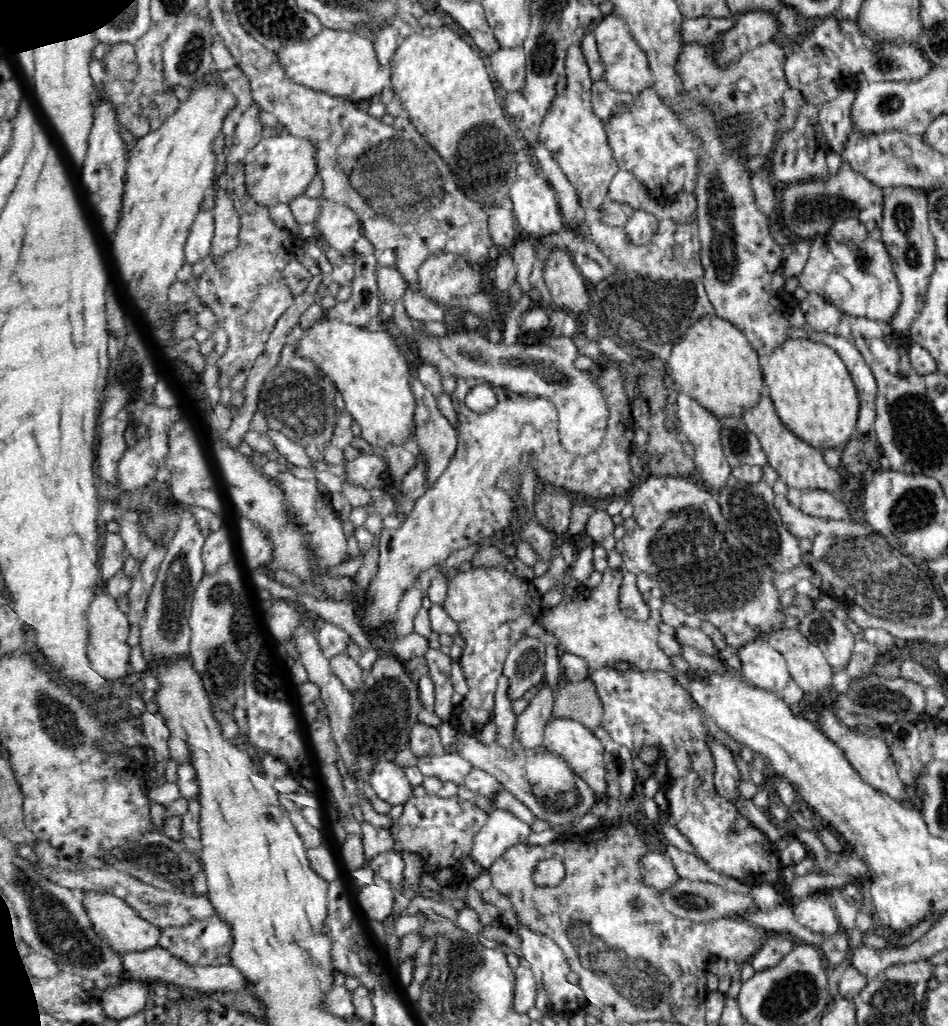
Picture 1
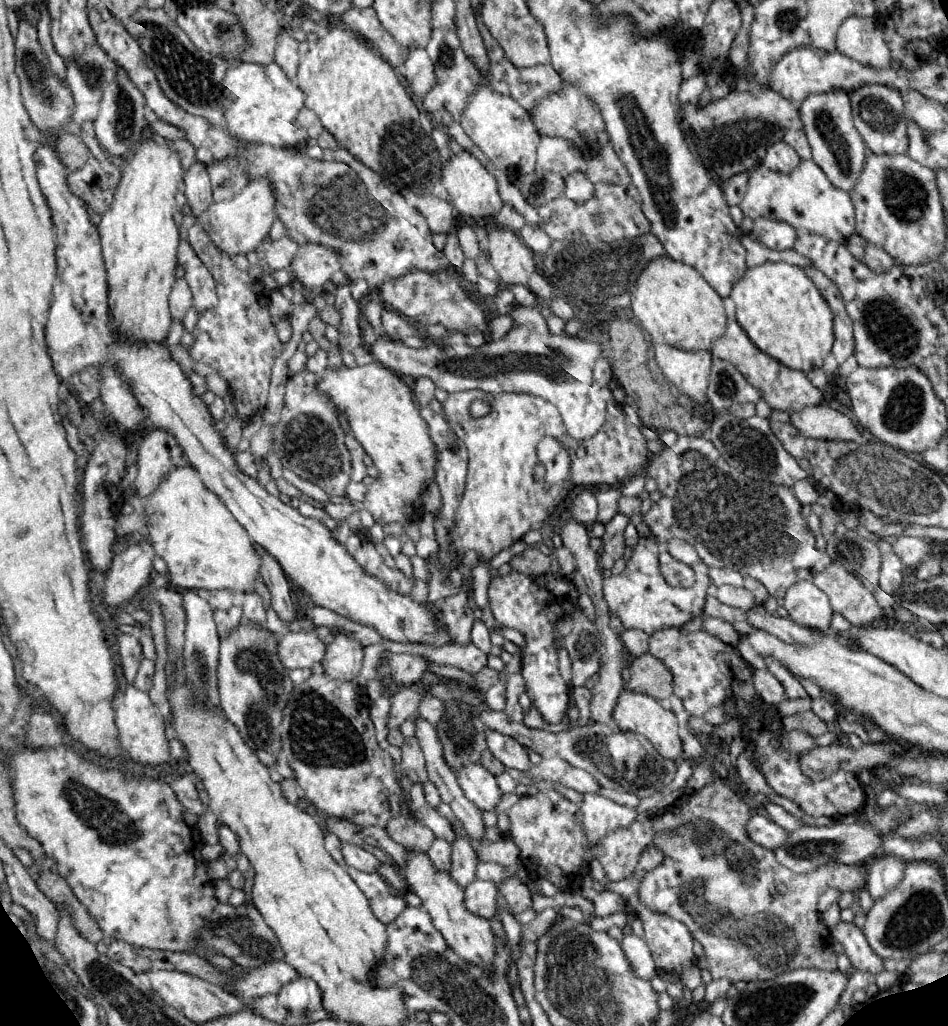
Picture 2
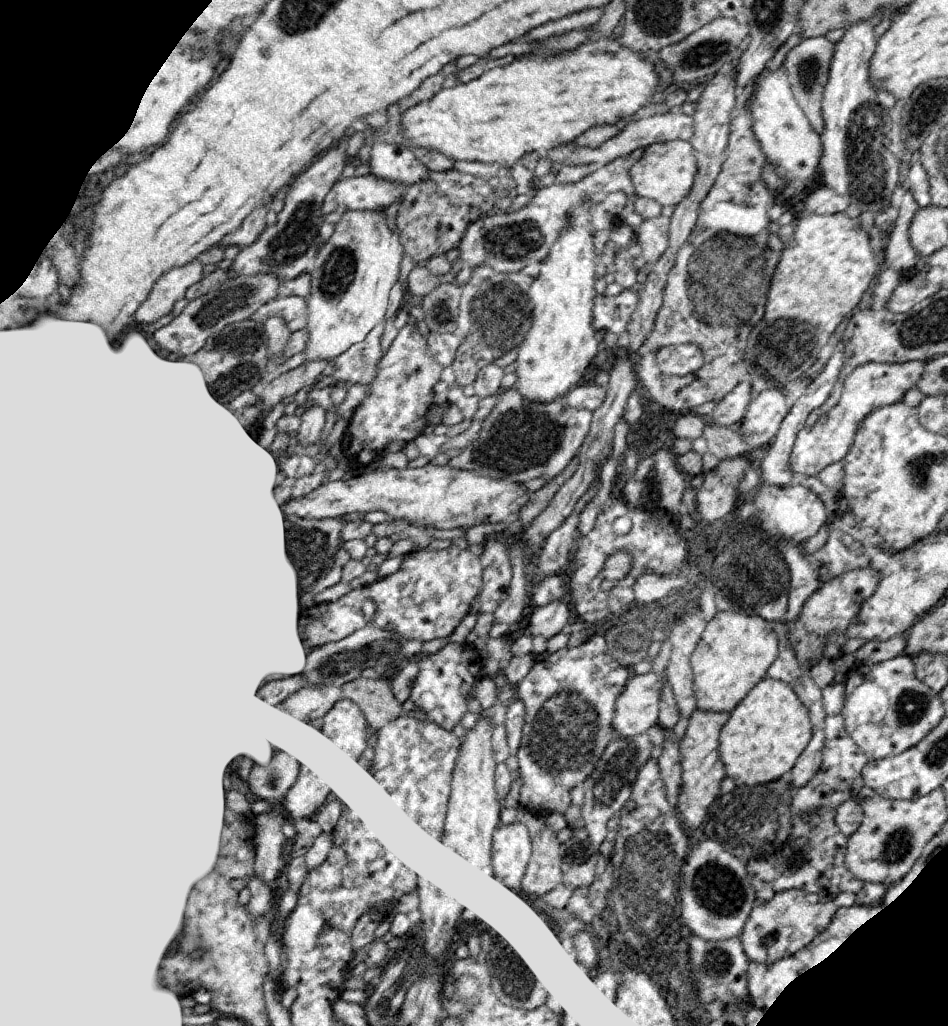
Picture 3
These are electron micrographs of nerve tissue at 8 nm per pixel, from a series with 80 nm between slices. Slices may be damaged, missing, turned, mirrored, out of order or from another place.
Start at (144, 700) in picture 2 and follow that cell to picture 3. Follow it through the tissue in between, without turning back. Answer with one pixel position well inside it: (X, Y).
(168, 289)

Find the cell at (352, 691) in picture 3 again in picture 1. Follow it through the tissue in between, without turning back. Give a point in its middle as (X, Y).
(579, 701)

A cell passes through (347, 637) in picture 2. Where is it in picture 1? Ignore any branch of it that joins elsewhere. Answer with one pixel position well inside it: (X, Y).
(280, 619)

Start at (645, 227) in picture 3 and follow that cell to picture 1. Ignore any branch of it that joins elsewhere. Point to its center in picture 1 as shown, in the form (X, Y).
(336, 226)

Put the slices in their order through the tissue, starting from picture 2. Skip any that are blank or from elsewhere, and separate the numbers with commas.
2, 1, 3

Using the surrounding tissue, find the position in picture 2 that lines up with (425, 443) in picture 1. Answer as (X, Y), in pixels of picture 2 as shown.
(439, 459)

